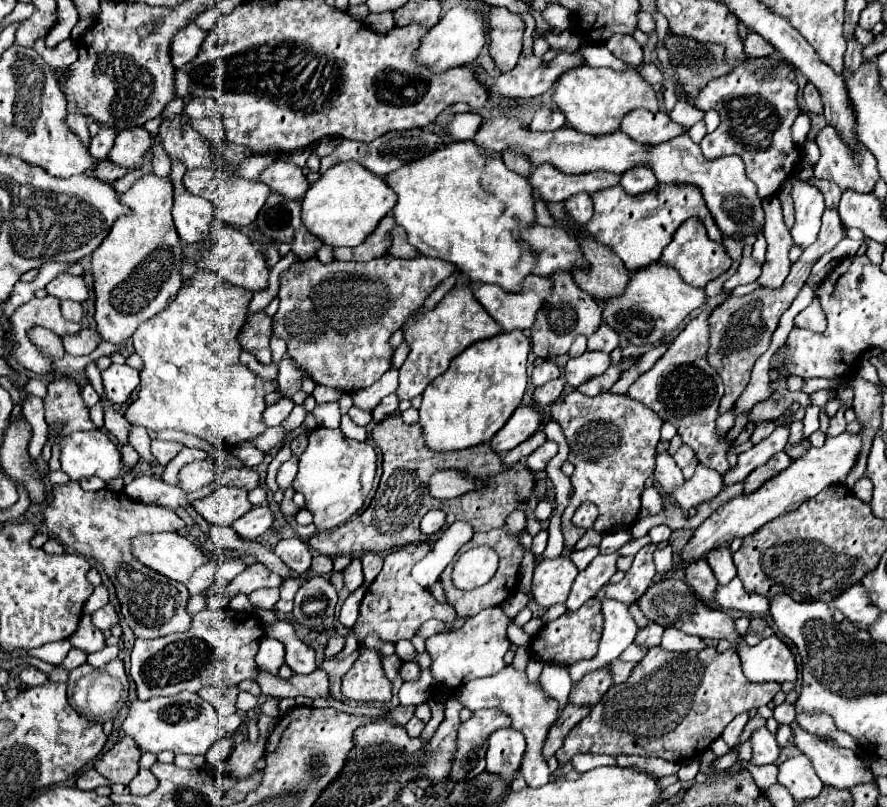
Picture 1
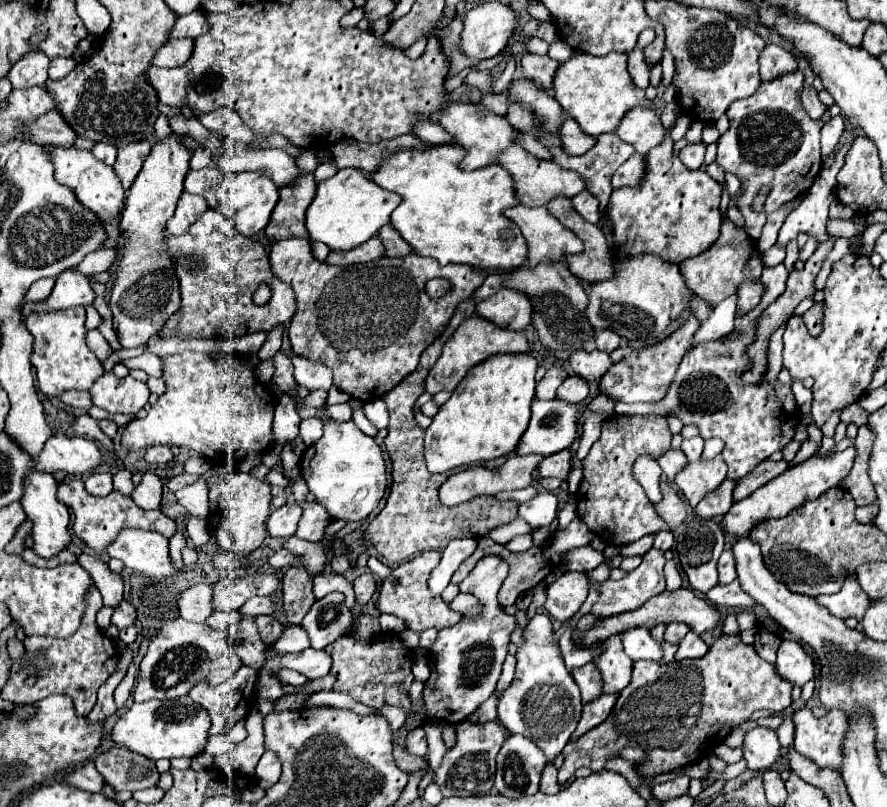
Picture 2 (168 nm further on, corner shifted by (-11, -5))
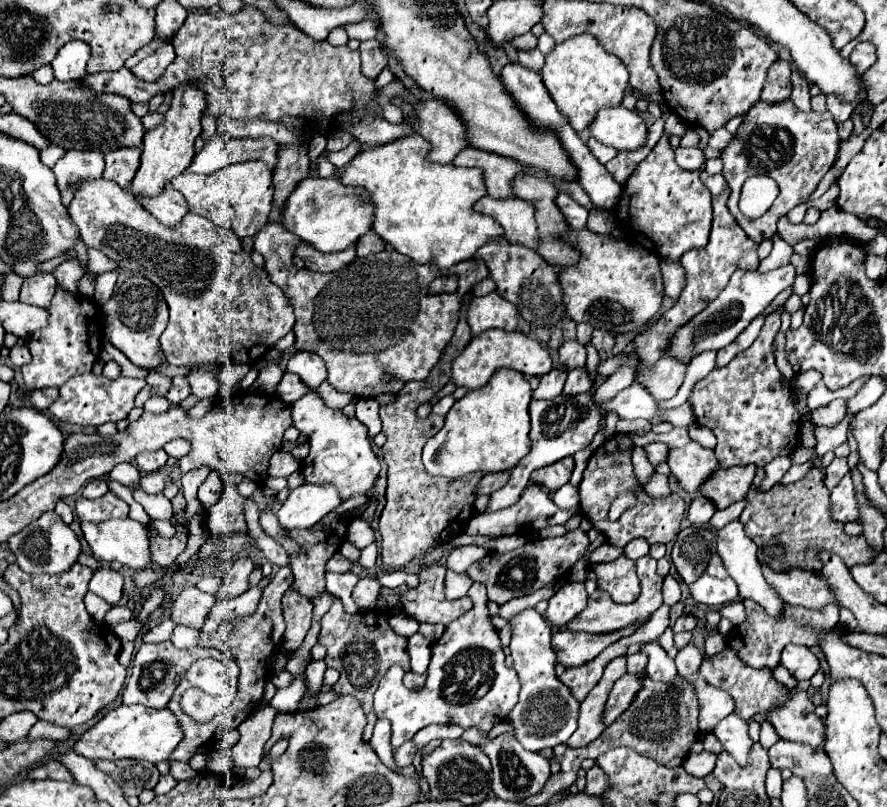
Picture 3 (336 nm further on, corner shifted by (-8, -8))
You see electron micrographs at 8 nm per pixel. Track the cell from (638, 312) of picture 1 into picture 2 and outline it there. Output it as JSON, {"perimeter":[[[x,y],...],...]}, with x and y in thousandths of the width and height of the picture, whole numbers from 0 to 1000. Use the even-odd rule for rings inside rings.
{"perimeter":[[[713,318],[708,323],[694,321],[694,343],[661,353],[665,368],[663,395],[672,408],[688,408],[703,420],[742,423],[751,405],[762,398],[773,383],[778,383],[782,363],[776,358],[771,341],[762,326],[746,323],[742,318]]]}

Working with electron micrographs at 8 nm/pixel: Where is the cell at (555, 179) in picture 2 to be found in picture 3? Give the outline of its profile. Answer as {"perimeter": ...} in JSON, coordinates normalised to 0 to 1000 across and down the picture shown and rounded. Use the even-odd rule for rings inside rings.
{"perimeter":[[[522,183],[513,196],[513,206],[536,206],[545,211],[545,223],[549,230],[549,240],[556,245],[572,245],[576,243],[576,226],[583,216],[587,216],[592,208],[585,201],[578,201],[574,196],[545,188],[538,183]]]}

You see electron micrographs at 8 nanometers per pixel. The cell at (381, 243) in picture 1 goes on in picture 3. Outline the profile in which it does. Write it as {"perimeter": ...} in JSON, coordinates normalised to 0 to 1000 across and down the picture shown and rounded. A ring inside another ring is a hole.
{"perimeter":[[[337,300],[335,307],[333,307],[333,317],[342,320],[346,335],[353,335],[353,337],[378,337],[378,335],[384,335],[387,330],[391,330],[400,320],[400,307],[396,305],[396,307],[387,310],[387,312],[366,315],[366,312],[360,312],[357,307],[353,307],[353,305],[344,302],[344,300]]]}

